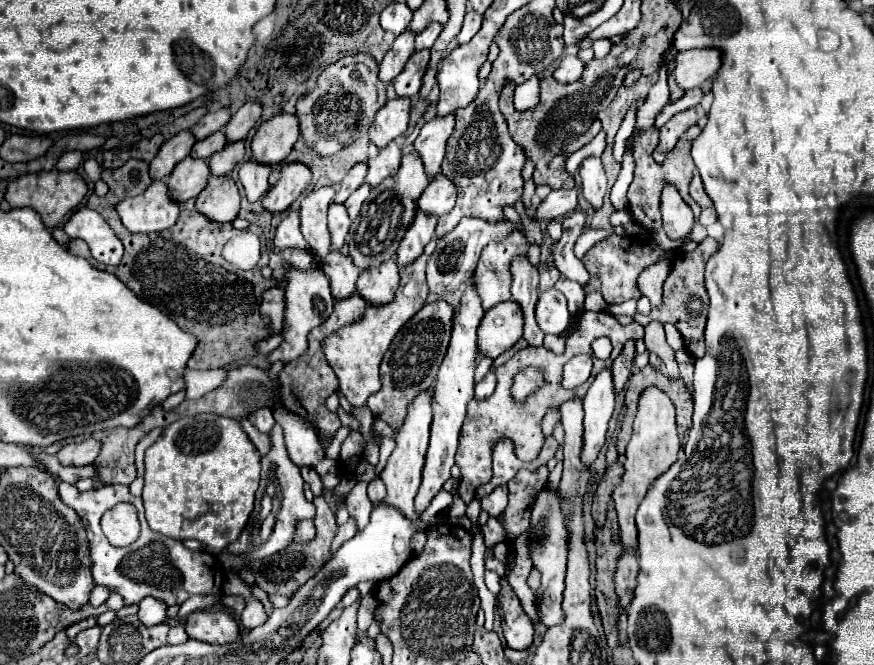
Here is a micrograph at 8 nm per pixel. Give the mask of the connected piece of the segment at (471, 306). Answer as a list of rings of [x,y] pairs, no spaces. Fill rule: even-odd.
[[[468,280],[468,286],[462,296],[462,304],[456,310],[454,316],[454,330],[452,330],[452,340],[446,352],[446,358],[440,366],[436,384],[432,388],[432,430],[430,430],[430,448],[426,454],[426,464],[424,464],[424,474],[422,474],[422,484],[416,494],[416,512],[424,512],[432,498],[440,492],[442,484],[450,478],[450,468],[454,466],[454,454],[458,448],[458,436],[460,428],[466,416],[466,406],[474,398],[474,368],[476,368],[476,328],[484,316],[480,296],[474,290],[474,284]]]

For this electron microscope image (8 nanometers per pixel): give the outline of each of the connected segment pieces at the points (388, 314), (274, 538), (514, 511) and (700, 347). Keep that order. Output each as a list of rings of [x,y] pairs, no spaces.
[[[422,254],[418,260],[414,260],[414,264],[400,270],[400,286],[396,290],[396,298],[390,304],[386,304],[384,308],[378,308],[378,310],[368,306],[364,320],[344,326],[338,332],[334,332],[334,336],[330,334],[324,340],[324,354],[340,380],[340,392],[346,396],[346,400],[352,406],[364,406],[368,396],[380,390],[378,366],[382,362],[384,352],[388,350],[396,332],[424,306],[424,302],[428,298],[426,262],[428,262],[428,256]]]
[[[280,424],[274,426],[270,432],[272,436],[272,452],[262,458],[262,480],[256,492],[256,504],[252,516],[236,542],[228,546],[232,554],[248,554],[252,560],[262,560],[284,550],[288,544],[294,542],[296,522],[302,518],[314,518],[314,504],[306,502],[304,498],[304,480],[300,476],[300,468],[288,460],[288,452],[284,448],[282,428]]]
[[[538,468],[536,472],[520,470],[506,486],[510,492],[508,510],[502,516],[502,526],[508,532],[508,540],[514,542],[520,534],[524,534],[530,526],[530,512],[532,512],[532,500],[536,498],[536,492],[546,486],[548,480],[548,468]]]
[[[706,238],[700,242],[700,246],[694,252],[680,252],[674,262],[670,276],[664,284],[664,304],[662,308],[654,308],[650,312],[650,322],[658,321],[662,324],[670,322],[674,324],[682,338],[684,338],[684,348],[694,356],[700,358],[706,352],[704,346],[704,326],[706,326],[706,314],[708,314],[708,294],[704,288],[704,266],[706,260],[718,250],[718,242],[714,238]]]

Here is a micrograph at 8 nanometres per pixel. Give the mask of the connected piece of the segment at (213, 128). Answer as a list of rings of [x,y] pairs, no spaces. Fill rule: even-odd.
[[[220,108],[218,112],[208,112],[206,116],[200,118],[200,122],[192,128],[192,134],[196,140],[204,140],[208,138],[210,134],[218,132],[218,130],[224,130],[224,126],[228,124],[230,120],[230,110],[228,108]]]

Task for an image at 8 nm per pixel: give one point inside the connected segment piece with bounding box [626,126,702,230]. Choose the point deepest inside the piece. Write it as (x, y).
(649, 178)

